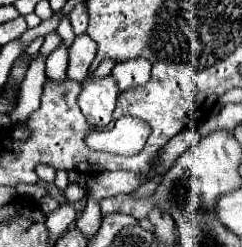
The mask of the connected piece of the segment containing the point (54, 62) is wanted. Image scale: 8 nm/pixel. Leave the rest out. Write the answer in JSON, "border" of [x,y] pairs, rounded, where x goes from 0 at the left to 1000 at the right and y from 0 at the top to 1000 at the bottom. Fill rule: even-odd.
{"border":[[[240,182],[240,198],[198,231],[190,247],[190,312],[223,320],[223,336],[256,336],[256,328],[289,328],[273,320],[273,271],[281,271],[281,239],[273,239],[273,198],[264,182]]]}

